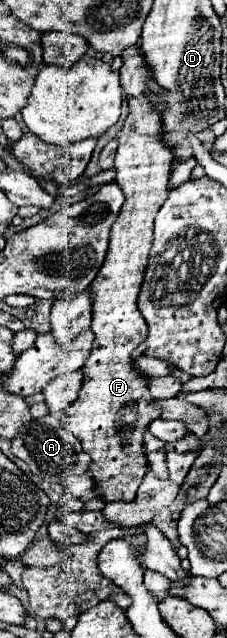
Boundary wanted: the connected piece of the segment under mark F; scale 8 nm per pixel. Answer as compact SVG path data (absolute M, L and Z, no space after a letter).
M128 47L122 55L124 65L120 69L120 81L124 91L128 93L128 103L130 103L130 115L122 127L122 131L118 133L118 153L116 153L116 183L120 185L120 189L124 191L124 205L122 211L110 231L110 251L106 255L106 263L102 265L102 269L98 271L94 283L90 285L90 293L92 293L92 331L96 335L94 339L94 347L90 357L86 359L82 371L84 371L84 383L82 389L78 393L78 399L66 409L66 417L62 423L70 433L74 433L80 443L82 449L92 457L90 463L90 475L96 483L94 493L96 497L104 499L104 503L112 503L112 501L132 501L136 497L136 491L144 479L144 473L148 469L148 461L146 461L146 451L144 451L144 431L148 427L148 423L152 419L160 417L160 407L150 407L154 397L148 391L148 383L150 377L144 375L142 371L138 371L134 367L134 359L132 359L132 351L138 347L138 343L142 343L148 335L148 327L146 321L142 319L142 313L138 311L138 293L140 293L140 285L144 281L144 271L148 265L148 253L152 249L152 241L154 241L154 217L158 213L158 209L162 207L162 203L168 197L168 179L170 179L170 165L174 159L172 149L168 149L162 141L162 133L160 133L160 115L150 107L150 99L148 95L144 95L146 89L146 81L150 81L150 75L146 75L146 63L142 63L142 53L138 51L138 47Z

